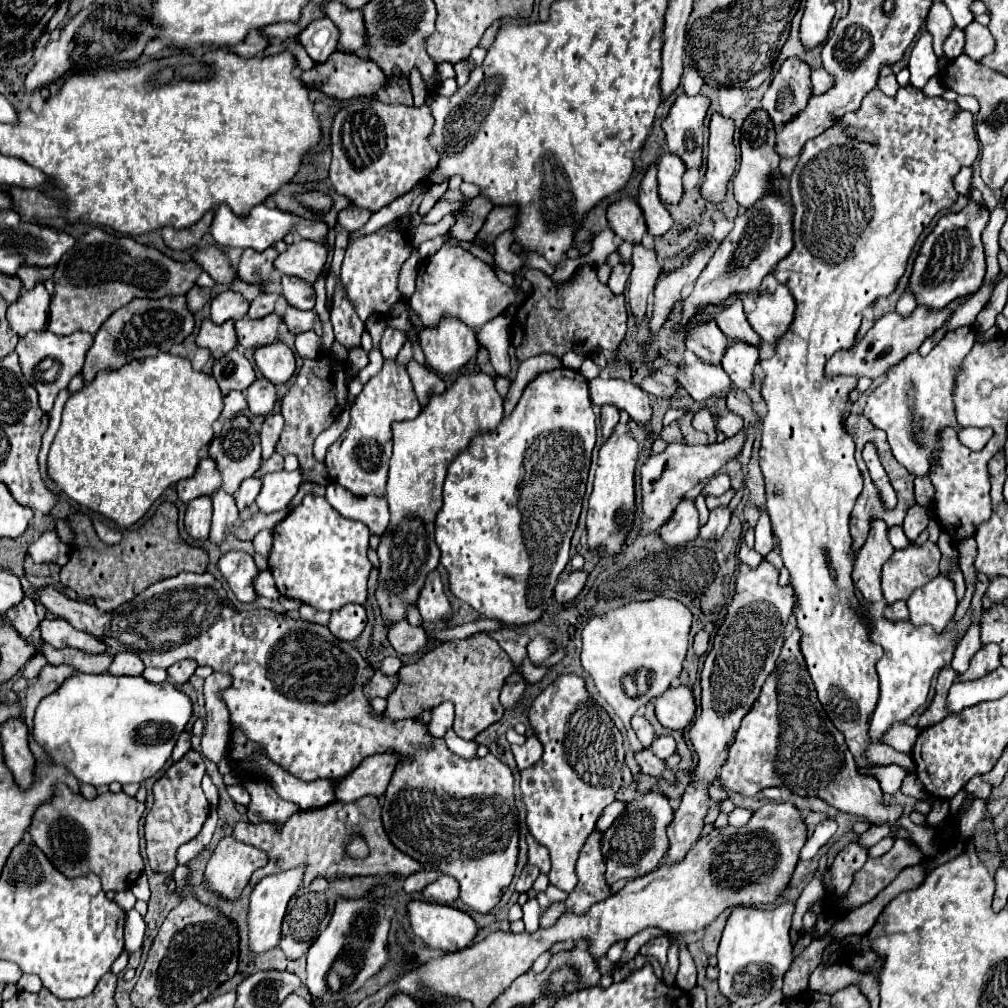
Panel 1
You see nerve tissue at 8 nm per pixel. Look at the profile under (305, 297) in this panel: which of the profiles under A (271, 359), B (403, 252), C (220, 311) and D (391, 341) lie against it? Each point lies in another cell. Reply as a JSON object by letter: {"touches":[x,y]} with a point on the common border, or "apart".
{"A":"apart","B":"apart","C":"apart","D":"apart"}

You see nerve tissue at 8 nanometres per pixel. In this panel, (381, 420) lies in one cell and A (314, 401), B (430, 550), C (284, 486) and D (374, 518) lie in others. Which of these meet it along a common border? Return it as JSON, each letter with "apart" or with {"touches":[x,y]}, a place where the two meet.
{"A":{"touches":[327,472]},"B":{"touches":[392,441]},"C":"apart","D":{"touches":[343,487]}}

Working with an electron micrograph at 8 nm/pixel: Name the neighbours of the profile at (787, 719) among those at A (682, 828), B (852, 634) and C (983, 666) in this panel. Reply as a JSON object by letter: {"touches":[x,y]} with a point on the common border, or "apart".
{"A":{"touches":[750,709]},"B":{"touches":[827,712]},"C":"apart"}

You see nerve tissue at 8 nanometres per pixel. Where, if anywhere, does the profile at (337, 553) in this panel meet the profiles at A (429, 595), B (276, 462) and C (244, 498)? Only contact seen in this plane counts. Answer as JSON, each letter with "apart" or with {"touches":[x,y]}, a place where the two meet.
{"A":"apart","B":"apart","C":"apart"}

